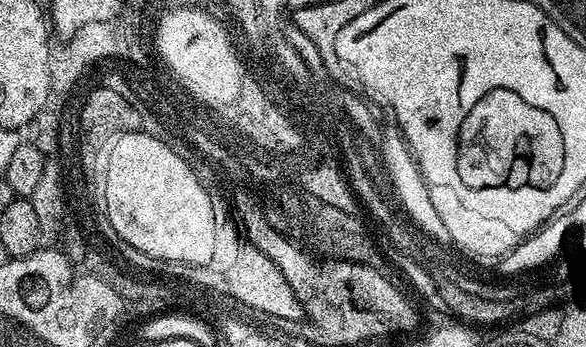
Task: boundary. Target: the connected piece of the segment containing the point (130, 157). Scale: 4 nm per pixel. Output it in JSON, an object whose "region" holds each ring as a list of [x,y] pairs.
{"region":[[[128,131],[120,140],[109,143],[104,154],[104,205],[107,218],[120,234],[134,248],[156,257],[161,262],[186,263],[190,267],[205,267],[214,254],[214,242],[220,237],[214,231],[214,202],[208,191],[202,187],[194,170],[173,150],[169,141],[158,134],[146,134],[144,131]]]}

